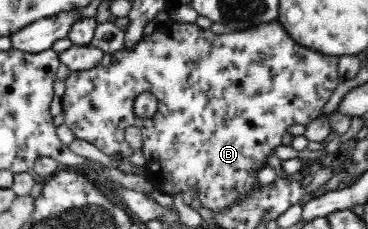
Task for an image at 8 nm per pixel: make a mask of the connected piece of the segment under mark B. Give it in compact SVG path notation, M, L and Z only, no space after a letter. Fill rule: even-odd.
M278 19L271 23L261 23L247 27L243 31L231 31L223 34L215 34L211 28L199 28L195 22L193 23L175 23L172 20L156 22L155 29L151 35L144 35L130 50L123 47L113 53L104 54L103 59L91 69L75 70L65 79L65 92L62 98L62 112L64 113L65 125L73 131L76 138L85 139L89 143L97 146L105 155L122 155L123 158L128 158L133 155L131 145L125 140L125 129L127 127L137 127L141 131L143 139L143 155L145 155L145 179L149 186L159 189L161 192L166 192L167 195L173 195L176 192L185 192L193 189L198 193L196 195L201 201L203 207L211 209L214 213L231 207L237 203L237 199L241 197L243 191L249 189L257 189L261 183L257 181L257 169L261 169L267 164L269 155L273 153L275 147L281 145L281 138L285 135L287 127L300 123L307 125L310 121L317 119L323 115L323 106L329 97L333 95L333 91L337 85L343 82L341 75L338 72L339 57L325 55L320 51L302 47L295 40L289 37L283 25ZM149 92L157 98L157 111L148 118L141 118L133 111L133 101L141 93Z

